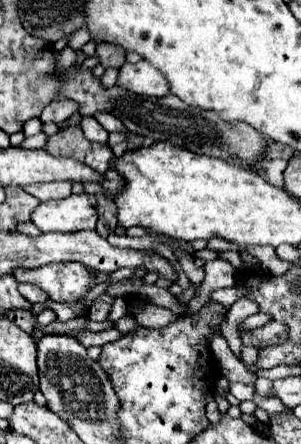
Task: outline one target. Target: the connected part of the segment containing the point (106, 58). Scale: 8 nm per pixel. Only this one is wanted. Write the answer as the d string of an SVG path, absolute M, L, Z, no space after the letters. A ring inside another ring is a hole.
M99 43L97 55L101 57L101 65L105 67L121 67L127 57L127 49L113 43Z

